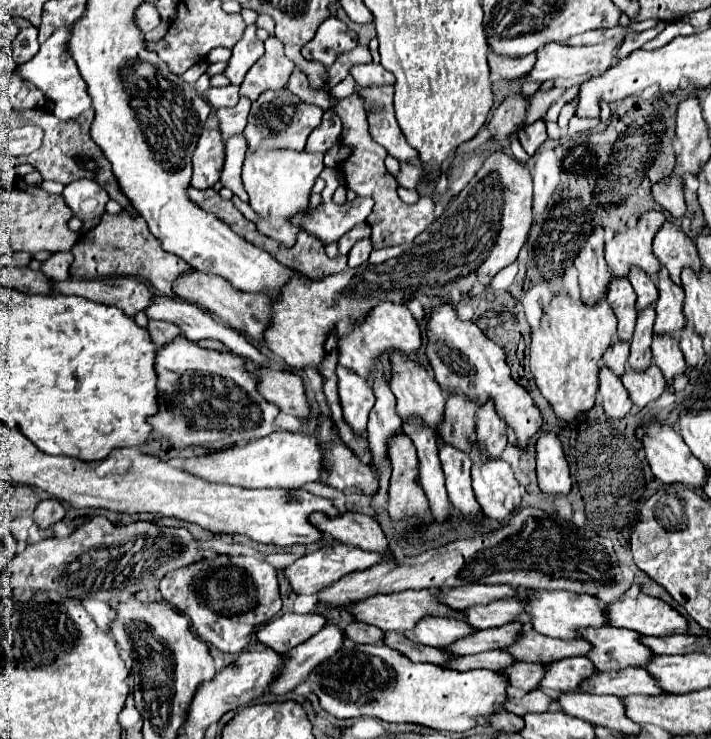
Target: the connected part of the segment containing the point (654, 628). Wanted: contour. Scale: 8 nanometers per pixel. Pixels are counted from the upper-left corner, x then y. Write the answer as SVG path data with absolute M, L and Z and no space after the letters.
M638 593L636 597L624 595L608 605L610 625L634 629L642 635L668 637L688 631L688 619L672 609L658 597Z

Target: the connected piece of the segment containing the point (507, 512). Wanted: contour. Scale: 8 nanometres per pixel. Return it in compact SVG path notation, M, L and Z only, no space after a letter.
M474 441L474 449L472 449L472 487L476 493L476 501L480 503L484 515L492 521L506 521L510 519L510 515L520 507L522 495L520 495L520 485L514 477L514 471L510 467L510 463L502 461L502 459L490 459L490 461L482 461L480 453L478 453L478 445Z

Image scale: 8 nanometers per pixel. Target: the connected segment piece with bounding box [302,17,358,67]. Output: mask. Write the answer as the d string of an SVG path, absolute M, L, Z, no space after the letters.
M328 17L320 25L316 37L304 45L302 55L306 59L322 61L326 67L330 67L340 53L346 53L356 45L358 45L358 33L352 31L338 17Z

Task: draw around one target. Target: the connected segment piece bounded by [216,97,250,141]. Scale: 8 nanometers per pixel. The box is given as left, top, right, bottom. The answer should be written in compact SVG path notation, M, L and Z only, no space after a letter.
M244 97L240 99L240 103L236 107L232 107L232 109L218 109L216 111L218 123L220 123L218 129L220 129L220 135L222 135L222 141L228 141L230 137L240 135L244 131L248 111L250 111L250 101L244 101Z

